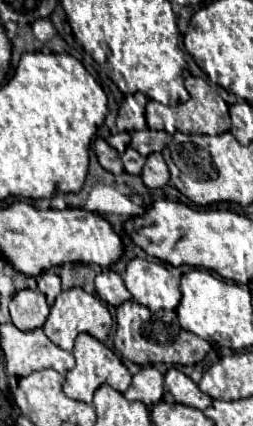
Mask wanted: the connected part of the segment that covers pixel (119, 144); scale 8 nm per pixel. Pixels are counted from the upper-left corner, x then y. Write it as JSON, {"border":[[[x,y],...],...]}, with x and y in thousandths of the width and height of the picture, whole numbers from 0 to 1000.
{"border":[[[502,310],[439,317],[423,333],[439,345],[458,350],[470,362],[482,362],[510,343],[518,322]]]}

